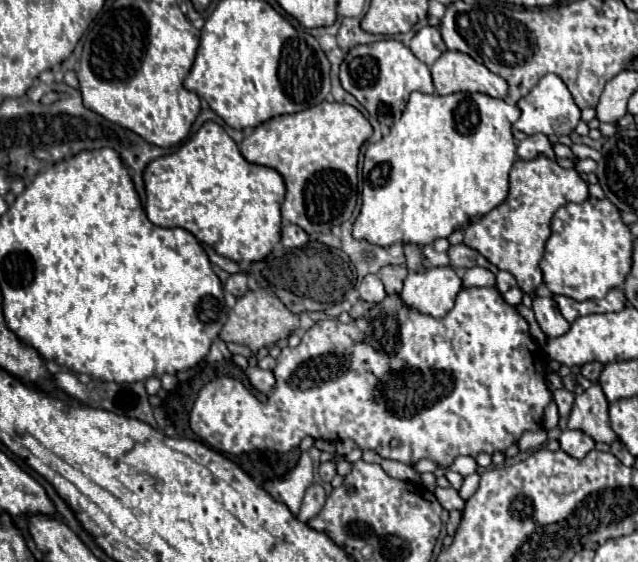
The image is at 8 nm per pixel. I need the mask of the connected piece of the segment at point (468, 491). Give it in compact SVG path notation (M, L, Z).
M475 472L464 478L459 494L464 501L467 501L478 489L480 476Z

